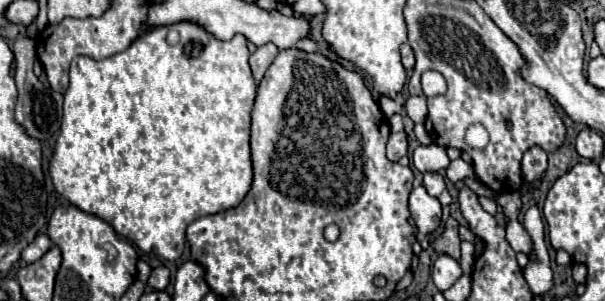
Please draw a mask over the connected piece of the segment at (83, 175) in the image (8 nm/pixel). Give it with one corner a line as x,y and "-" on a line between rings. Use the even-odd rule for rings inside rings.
192,21
154,27
126,51
104,61
80,55
70,67
64,119
50,161
56,191
84,213
104,219
144,253
176,261
186,243
186,227
204,215
236,207
252,185
250,113
256,81
248,65
244,35
220,41
-
168,29
180,33
178,45
166,43

